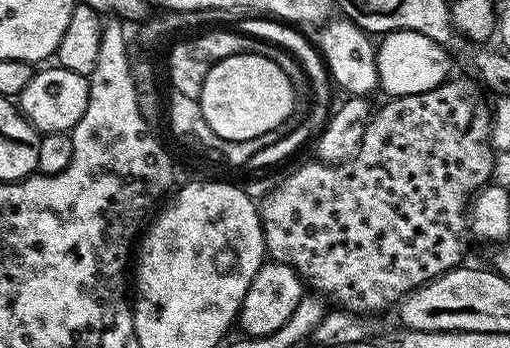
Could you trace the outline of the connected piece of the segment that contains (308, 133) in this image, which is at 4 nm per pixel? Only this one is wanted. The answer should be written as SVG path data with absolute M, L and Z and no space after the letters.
M247 16L236 24L237 31L245 33L247 36L254 36L259 40L266 40L272 44L277 44L278 47L285 48L286 51L293 53L294 56L301 62L302 68L306 72L306 76L310 80L311 88L311 100L310 100L310 112L308 116L303 120L302 124L297 127L295 125L289 135L283 137L281 140L277 140L272 146L265 147L264 150L260 150L259 154L254 154L249 162L249 167L264 168L266 166L272 166L288 156L292 155L298 147L304 142L309 142L320 135L327 125L329 118L331 117L332 107L332 90L334 91L329 71L325 64L324 58L317 50L317 47L311 42L311 44L299 33L299 29L292 27L274 18L267 18L264 16Z

